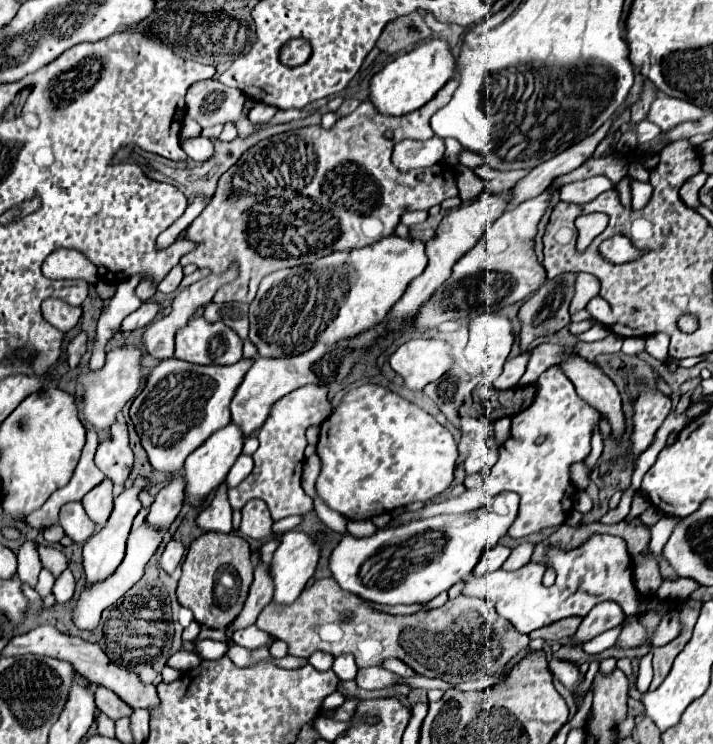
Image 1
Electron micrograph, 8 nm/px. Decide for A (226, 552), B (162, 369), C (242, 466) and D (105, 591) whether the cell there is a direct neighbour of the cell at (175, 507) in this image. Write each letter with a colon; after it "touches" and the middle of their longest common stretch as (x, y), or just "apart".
A: apart
B: touches (175, 472)
C: apart
D: touches (155, 526)

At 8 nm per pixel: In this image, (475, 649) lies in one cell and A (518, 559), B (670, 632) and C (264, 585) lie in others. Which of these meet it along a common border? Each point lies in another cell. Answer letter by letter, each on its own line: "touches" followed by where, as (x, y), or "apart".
A: apart
B: touches (497, 612)
C: touches (262, 609)

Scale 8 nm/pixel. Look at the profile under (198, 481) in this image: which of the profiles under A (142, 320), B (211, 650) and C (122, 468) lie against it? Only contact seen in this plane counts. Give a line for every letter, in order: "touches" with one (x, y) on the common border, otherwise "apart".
A: apart
B: apart
C: apart

